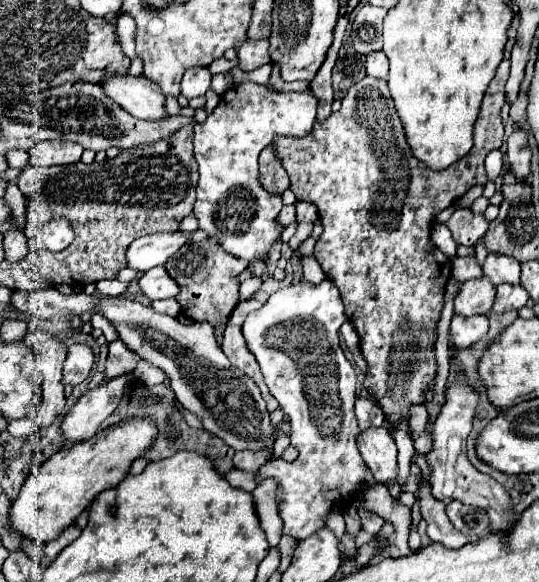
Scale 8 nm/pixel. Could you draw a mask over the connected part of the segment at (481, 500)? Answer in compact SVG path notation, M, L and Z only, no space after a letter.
M459 371L453 379L453 383L445 389L445 403L441 405L439 415L435 417L435 421L427 421L427 427L431 429L431 437L433 437L433 447L431 451L425 455L427 457L427 465L431 467L431 475L429 475L429 483L433 487L433 495L437 499L441 499L443 503L449 503L451 499L459 499L463 503L475 505L479 509L485 509L489 513L489 529L491 531L501 531L507 529L515 517L511 511L511 499L507 495L507 491L489 475L479 473L471 461L467 459L467 437L473 429L473 417L479 405L479 391L475 391L463 371Z

